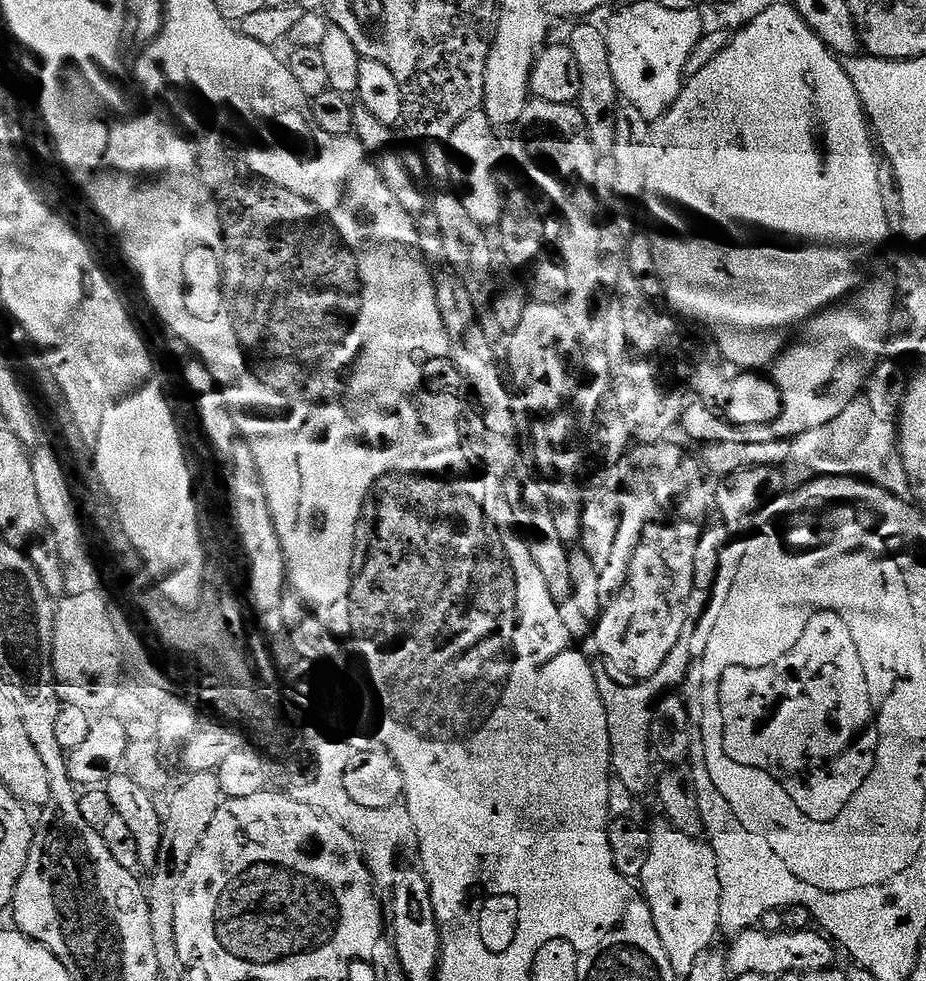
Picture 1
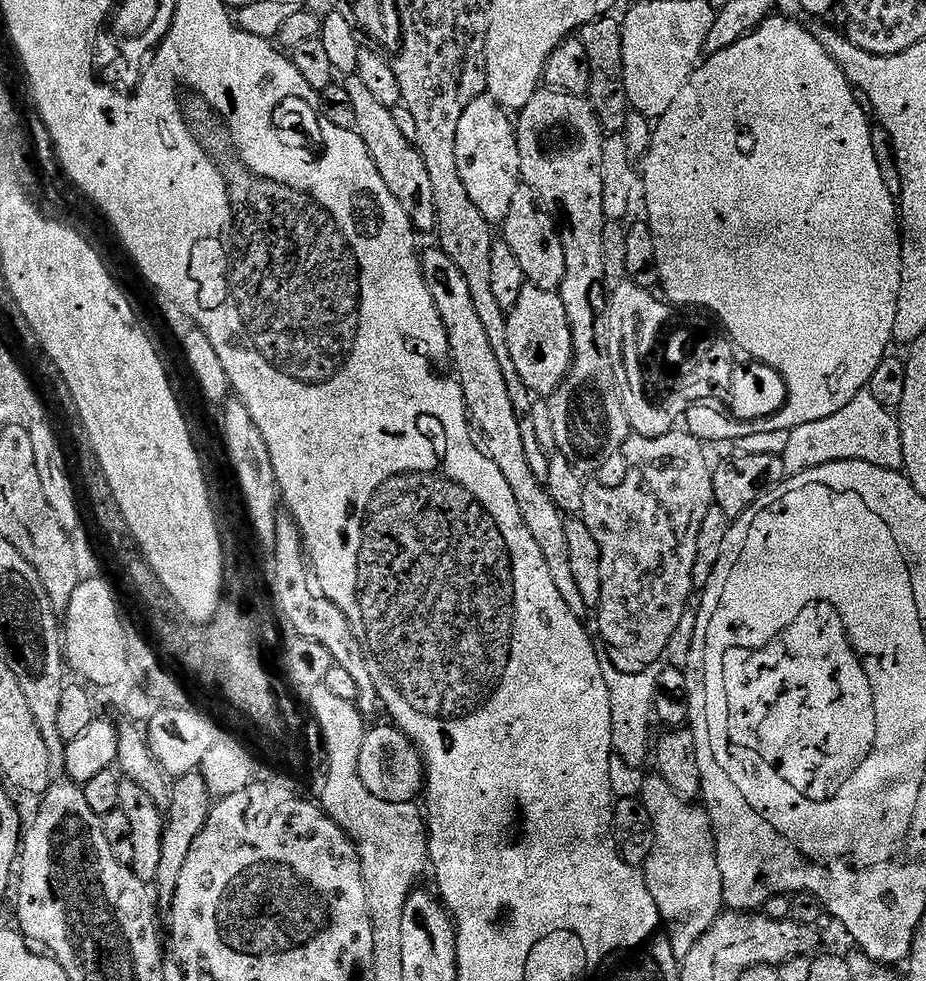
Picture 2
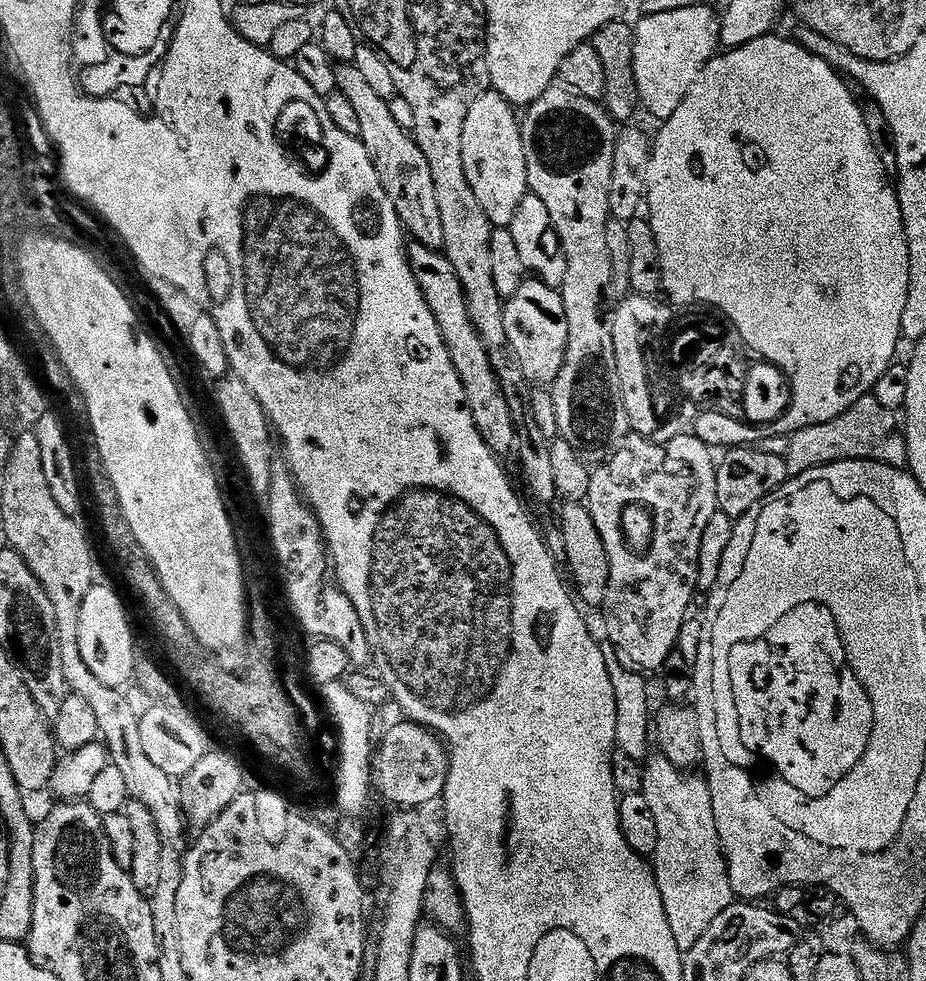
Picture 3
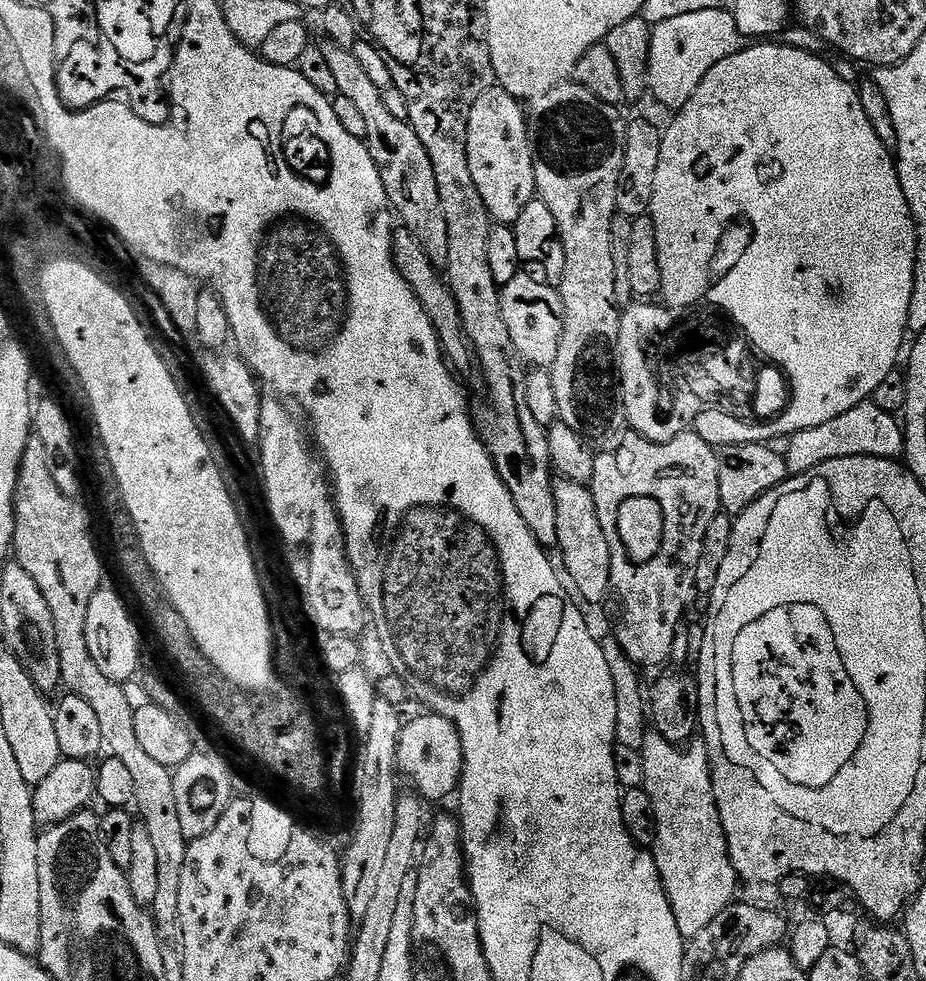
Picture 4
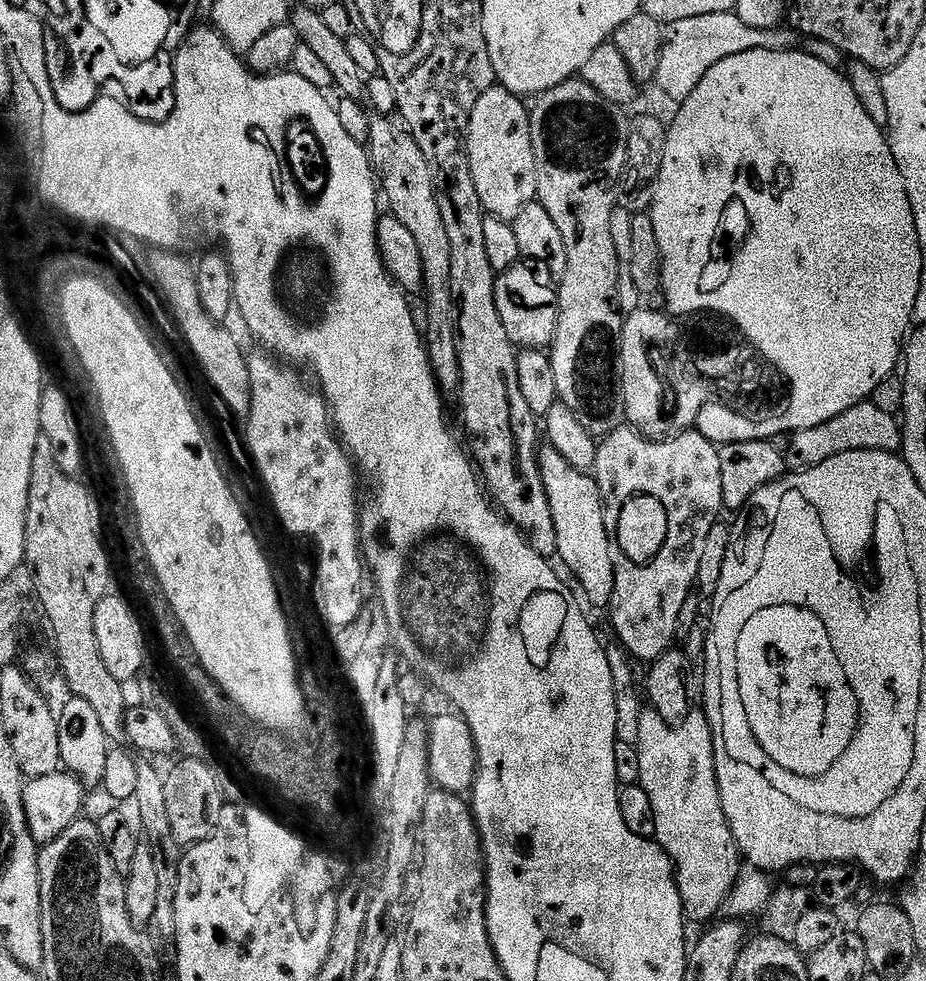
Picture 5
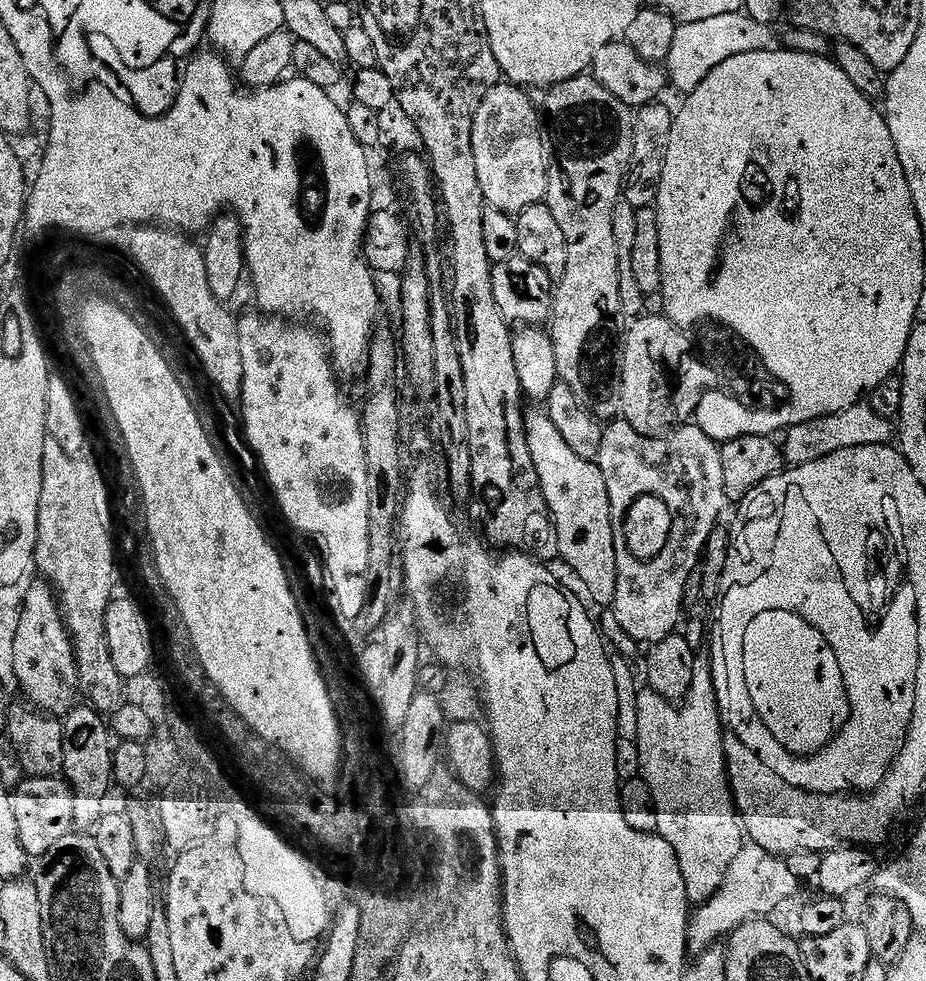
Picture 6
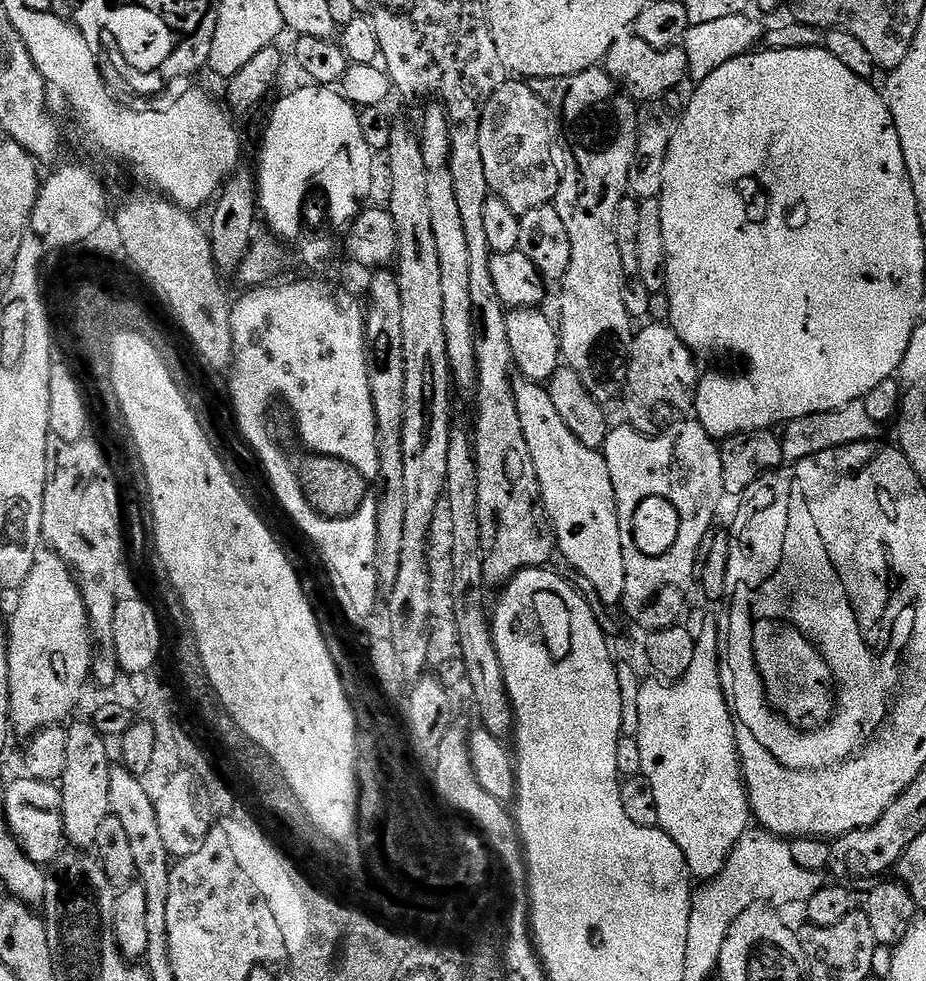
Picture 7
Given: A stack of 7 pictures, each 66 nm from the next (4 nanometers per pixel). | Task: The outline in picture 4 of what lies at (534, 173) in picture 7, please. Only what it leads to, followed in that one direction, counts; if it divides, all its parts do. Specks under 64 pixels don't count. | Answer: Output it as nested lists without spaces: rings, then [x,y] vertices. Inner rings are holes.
[[[487,88],[474,102],[468,119],[466,158],[470,162],[470,178],[474,178],[478,194],[482,194],[489,217],[495,223],[515,226],[522,210],[536,196],[536,179],[525,109],[505,88]]]

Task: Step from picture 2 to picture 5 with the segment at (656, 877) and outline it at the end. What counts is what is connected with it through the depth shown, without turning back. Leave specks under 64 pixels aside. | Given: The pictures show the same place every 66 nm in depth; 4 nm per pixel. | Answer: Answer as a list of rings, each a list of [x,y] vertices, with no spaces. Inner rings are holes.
[[[646,710],[642,714],[642,722],[638,722],[638,742],[634,745],[634,752],[636,764],[640,767],[638,783],[646,790],[646,794],[650,794],[650,806],[654,806],[654,839],[672,860],[672,871],[676,873],[676,885],[682,898],[685,917],[689,921],[697,920],[698,923],[707,925],[713,919],[711,916],[727,905],[728,895],[742,871],[740,848],[736,845],[719,796],[711,726],[700,710],[693,710],[679,726],[667,724],[658,713]]]

